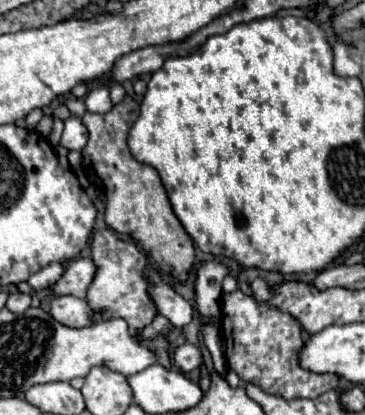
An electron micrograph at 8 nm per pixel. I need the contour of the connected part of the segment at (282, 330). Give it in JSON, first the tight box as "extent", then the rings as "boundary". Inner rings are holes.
{"extent":[222,290,338,398],"boundary":[[[240,290],[232,294],[222,294],[222,338],[228,370],[234,370],[242,382],[252,382],[260,386],[266,394],[292,398],[318,398],[328,390],[338,390],[338,374],[312,374],[300,366],[300,346],[304,346],[302,330],[298,322],[270,304],[260,304],[252,296]]]}

